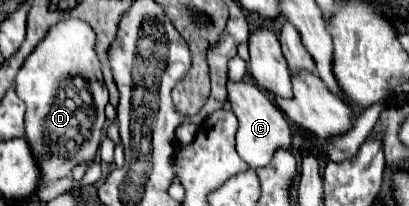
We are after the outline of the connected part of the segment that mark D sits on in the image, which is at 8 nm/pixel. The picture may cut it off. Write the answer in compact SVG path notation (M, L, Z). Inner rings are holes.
M76 18L54 24L48 30L48 36L44 36L44 40L40 40L40 44L24 60L16 76L16 94L26 104L26 138L40 162L42 182L68 176L74 164L92 160L100 146L106 122L104 106L108 104L108 88L102 80L100 60L96 56L96 34L92 32L92 26Z

